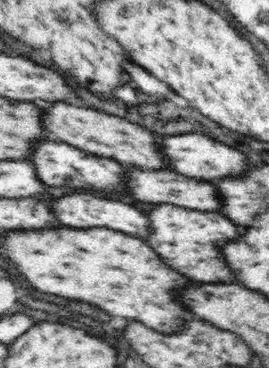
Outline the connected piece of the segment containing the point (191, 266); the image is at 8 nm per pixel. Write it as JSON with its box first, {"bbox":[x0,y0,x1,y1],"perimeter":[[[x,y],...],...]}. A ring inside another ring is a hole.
{"bbox":[146,205,236,283],"perimeter":[[[150,205],[146,211],[150,219],[152,233],[146,237],[146,243],[160,255],[160,259],[170,265],[174,271],[202,283],[234,283],[234,273],[228,269],[220,255],[220,247],[224,241],[236,239],[236,227],[218,213],[200,213],[194,209],[184,209],[176,205]]]}

